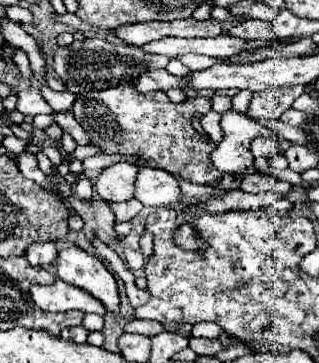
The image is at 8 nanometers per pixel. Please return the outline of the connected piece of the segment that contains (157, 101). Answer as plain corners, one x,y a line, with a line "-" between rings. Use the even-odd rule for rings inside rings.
121,83
103,91
87,91
73,103
73,115
81,127
89,133
91,143
99,145
103,153
123,153
123,155
143,155
149,159
149,167
165,169
173,175
181,175
191,183
211,183
219,179
219,173
209,161
215,149
213,141
205,141
191,127
191,117
195,113
209,113
211,101
205,97
189,97
183,103
171,103
163,91
139,93
133,83

